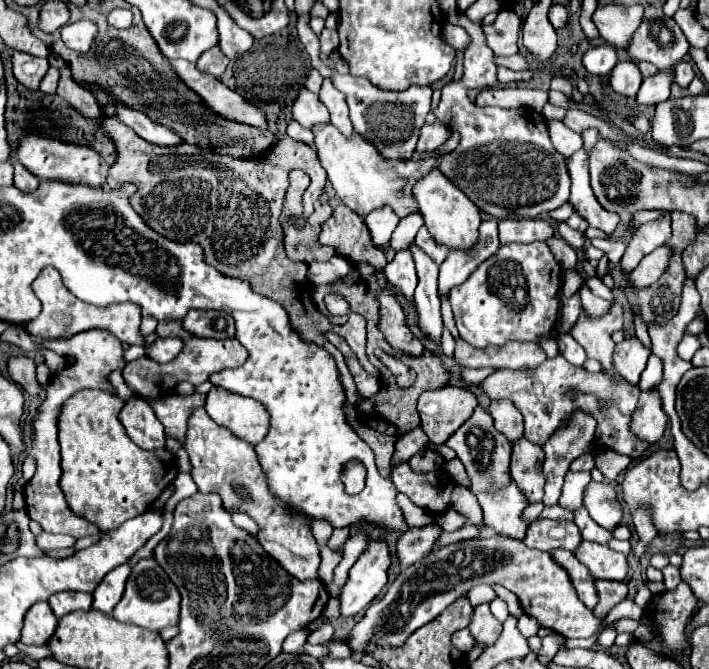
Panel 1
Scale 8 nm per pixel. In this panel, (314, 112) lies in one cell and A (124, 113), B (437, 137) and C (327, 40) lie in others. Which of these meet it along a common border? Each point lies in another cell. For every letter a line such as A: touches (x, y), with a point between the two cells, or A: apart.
A: apart
B: apart
C: apart

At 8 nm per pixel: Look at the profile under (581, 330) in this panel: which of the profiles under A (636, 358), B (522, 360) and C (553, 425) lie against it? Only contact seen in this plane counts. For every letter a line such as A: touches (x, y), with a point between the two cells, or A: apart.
A: touches (611, 361)
B: apart
C: touches (610, 373)

